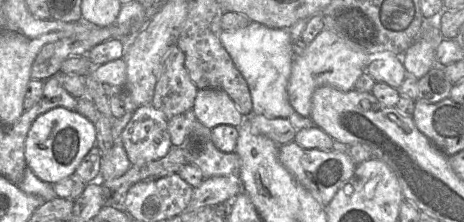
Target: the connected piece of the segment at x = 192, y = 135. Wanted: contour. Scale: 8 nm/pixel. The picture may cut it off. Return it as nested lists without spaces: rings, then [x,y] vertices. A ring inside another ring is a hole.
[[[198,120],[181,147],[190,155],[190,163],[203,172],[205,178],[238,175],[240,177],[240,158],[234,151],[220,151],[211,139],[211,129]]]

